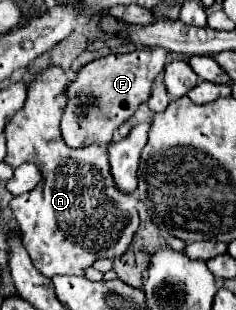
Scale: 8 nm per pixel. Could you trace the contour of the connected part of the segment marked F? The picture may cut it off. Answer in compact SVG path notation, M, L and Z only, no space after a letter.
M141 48L127 54L111 54L81 68L77 80L69 86L69 102L61 120L61 138L69 148L91 144L109 146L113 132L129 120L141 102L149 100L153 78L165 68L167 50Z

